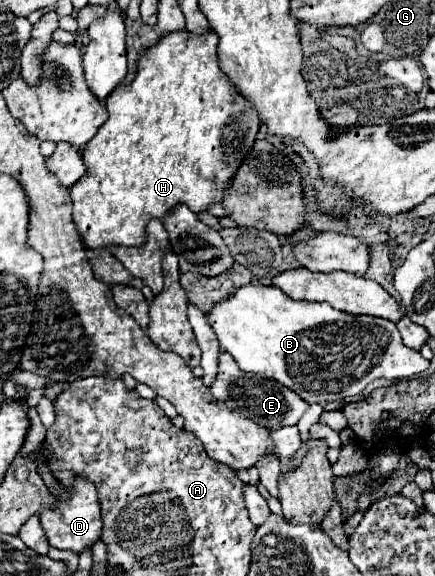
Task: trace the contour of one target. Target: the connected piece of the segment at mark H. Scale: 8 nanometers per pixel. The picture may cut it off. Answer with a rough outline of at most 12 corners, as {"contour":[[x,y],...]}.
{"contour":[[213,31],[163,35],[69,189],[85,247],[199,215],[261,119]]}

